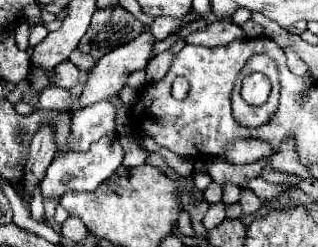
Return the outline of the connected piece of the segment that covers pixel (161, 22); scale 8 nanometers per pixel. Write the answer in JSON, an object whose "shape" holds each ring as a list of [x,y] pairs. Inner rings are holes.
{"shape":[[[160,16],[160,18],[156,18],[154,22],[152,22],[152,32],[154,32],[154,36],[158,36],[158,40],[164,40],[168,34],[172,34],[184,20],[186,20],[188,16],[184,16],[184,18],[170,18],[170,16]]]}

